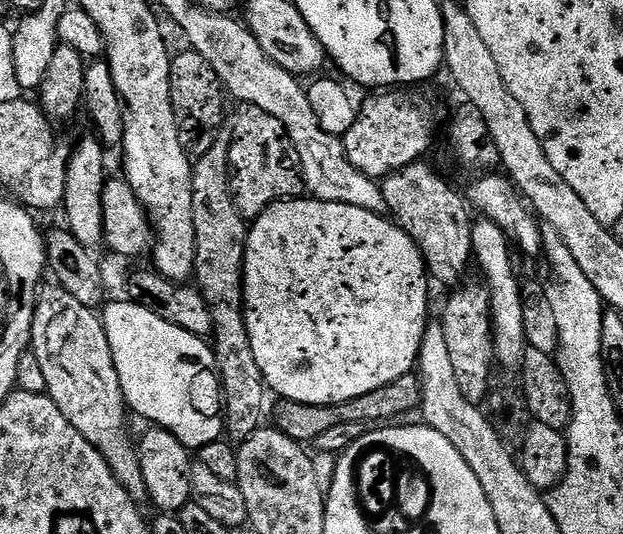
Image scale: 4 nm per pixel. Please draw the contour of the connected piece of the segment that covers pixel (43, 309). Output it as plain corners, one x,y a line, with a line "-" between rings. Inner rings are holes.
57,284
43,285
34,303
34,319
32,320
32,332
30,333
29,349
32,358
38,361
38,370
46,381
45,393
60,408
64,420
88,440
104,456
112,476
128,492
128,496
135,504
147,501
146,488
144,486
144,472
140,470
138,448
135,439
130,439
130,426
126,423
128,407
124,400
124,392
120,388
120,376
116,376
116,364
112,364
112,348
108,348
108,336
102,327
101,317
95,311
90,310
76,296
70,296
64,288

